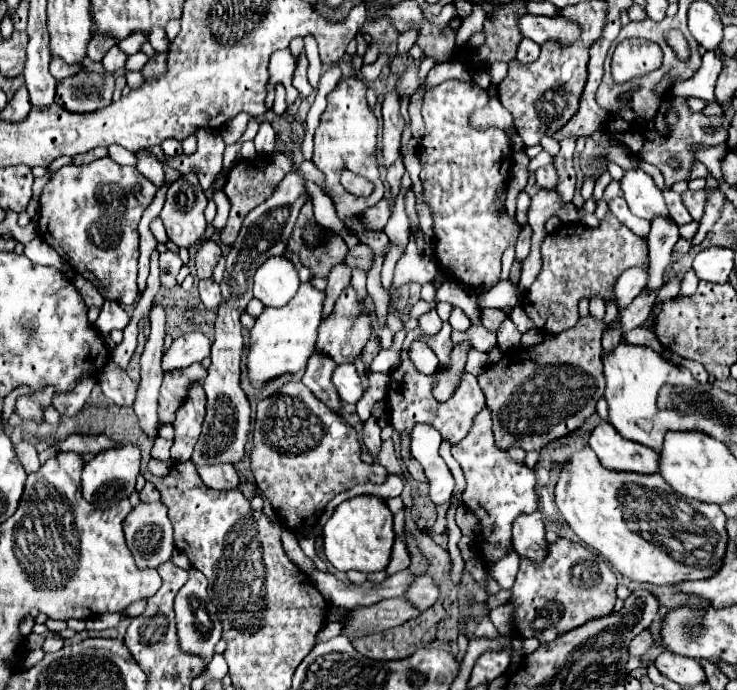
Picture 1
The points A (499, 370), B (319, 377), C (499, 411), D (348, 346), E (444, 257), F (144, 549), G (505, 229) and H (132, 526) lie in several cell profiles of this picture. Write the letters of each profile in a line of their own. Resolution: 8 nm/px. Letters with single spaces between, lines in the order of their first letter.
A C
B
D
E G
F H

